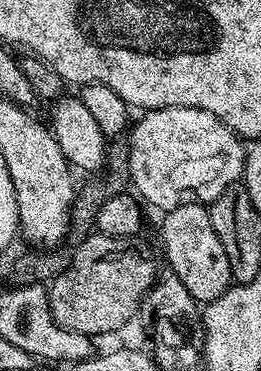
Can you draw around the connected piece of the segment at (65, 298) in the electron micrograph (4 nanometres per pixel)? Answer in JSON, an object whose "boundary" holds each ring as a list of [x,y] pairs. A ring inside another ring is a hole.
{"boundary":[[[98,230],[92,231],[76,243],[79,245],[76,246],[75,253],[70,253],[66,269],[50,281],[47,288],[49,310],[58,324],[65,326],[65,330],[93,337],[136,318],[145,294],[155,285],[157,267],[135,243],[134,239],[106,236]]]}

